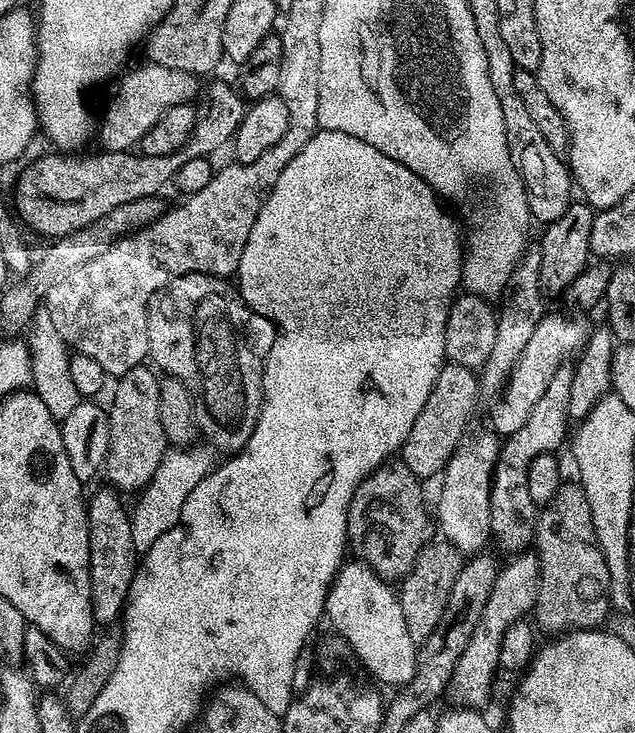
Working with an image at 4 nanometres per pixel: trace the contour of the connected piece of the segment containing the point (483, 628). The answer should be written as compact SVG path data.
M525 550L513 555L508 565L501 567L496 574L494 590L490 590L490 598L486 598L486 606L482 606L482 614L478 617L478 626L474 626L474 634L470 634L470 642L466 642L466 650L462 650L462 658L452 671L450 696L461 708L484 710L488 699L492 696L492 679L500 668L499 648L503 635L510 626L522 620L523 612L531 613L536 606L538 582L540 581L540 563L535 551Z

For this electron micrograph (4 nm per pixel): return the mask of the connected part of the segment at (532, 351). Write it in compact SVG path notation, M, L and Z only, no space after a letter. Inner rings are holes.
M545 314L538 326L534 326L534 334L530 337L530 342L526 342L526 350L522 350L522 358L518 358L499 397L500 409L492 416L491 427L498 436L507 438L522 430L526 418L530 418L530 410L534 410L534 405L538 403L538 398L542 398L546 386L550 386L550 378L554 378L558 369L565 367L586 346L590 323L584 317L587 315L576 315L580 316Z

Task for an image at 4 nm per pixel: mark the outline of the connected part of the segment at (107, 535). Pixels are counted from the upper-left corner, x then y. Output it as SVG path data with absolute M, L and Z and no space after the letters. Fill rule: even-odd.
M103 486L87 497L88 533L90 534L90 598L92 618L97 625L112 624L124 615L124 605L128 602L132 579L136 576L138 553L134 550L134 538L130 538L130 512L120 501L121 493L115 487Z

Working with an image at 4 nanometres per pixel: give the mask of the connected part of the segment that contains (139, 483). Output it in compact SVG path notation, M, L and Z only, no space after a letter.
M148 366L130 370L115 381L116 397L113 398L112 405L109 403L106 408L110 442L108 459L104 461L103 471L106 476L108 472L107 483L117 489L145 488L154 478L154 470L158 470L164 453L169 451L170 445L164 433L162 418L158 418L160 382L161 377Z

